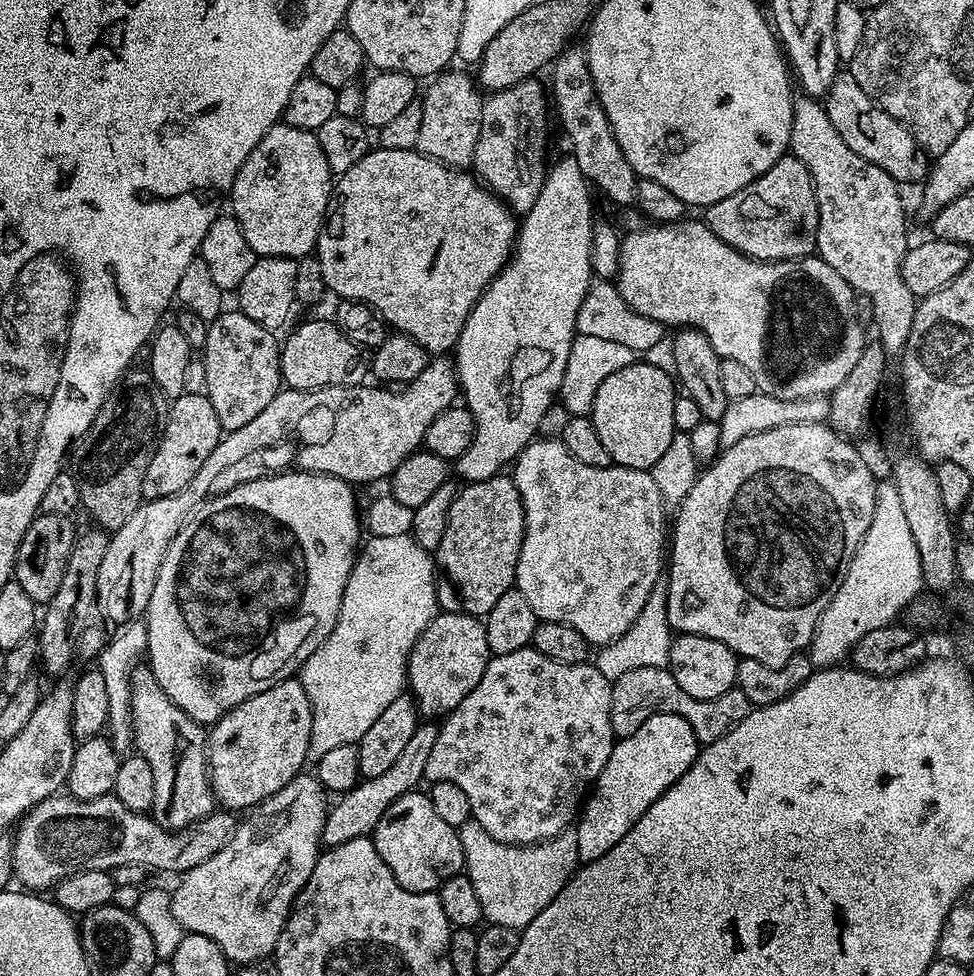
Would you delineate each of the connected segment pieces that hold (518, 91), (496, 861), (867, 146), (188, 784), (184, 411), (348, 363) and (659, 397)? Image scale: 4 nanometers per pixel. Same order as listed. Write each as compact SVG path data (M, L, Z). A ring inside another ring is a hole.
M523 80L513 88L491 93L484 100L482 126L475 137L470 161L471 167L476 167L475 175L516 214L528 212L538 202L546 175L544 147L548 144L550 96L538 81Z
M474 819L468 820L458 831L466 874L470 882L474 882L474 891L478 893L478 902L482 902L484 920L488 924L517 930L530 926L530 922L534 922L534 918L554 902L581 863L576 834L572 830L560 833L553 840L527 846L503 844L490 838L490 834L486 834Z
M851 71L837 72L822 103L830 122L834 122L834 130L838 130L842 142L846 142L846 146L850 146L850 150L854 150L858 158L866 158L866 162L874 162L882 170L886 170L886 174L890 174L901 186L906 182L923 181L929 175L929 157L924 154L916 157L918 145L912 132L902 121L886 114L886 110L882 110L876 101L870 98L870 94L866 94L866 90L858 86Z
M137 666L132 672L130 706L135 751L150 762L150 771L154 773L152 819L169 830L189 828L205 820L214 811L206 763L208 745L205 729L181 708L174 706L174 702L170 702L166 690L158 686L158 678L154 678L152 669L147 666Z
M185 391L184 395L169 403L163 433L152 451L150 466L146 466L146 478L142 478L144 500L166 498L182 490L182 486L198 474L202 462L206 462L208 455L214 451L214 446L218 446L222 435L218 414L214 414L214 406L210 406L207 395L197 392Z
M308 320L300 324L280 344L280 379L287 387L303 392L315 388L355 388L365 383L370 364L359 344L345 334L339 323Z
M637 362L626 366L626 370L618 370L618 374L610 374L598 386L590 415L598 438L602 438L602 446L610 450L613 465L650 470L662 458L666 446L670 446L676 432L674 404L678 388L669 376L656 364Z

